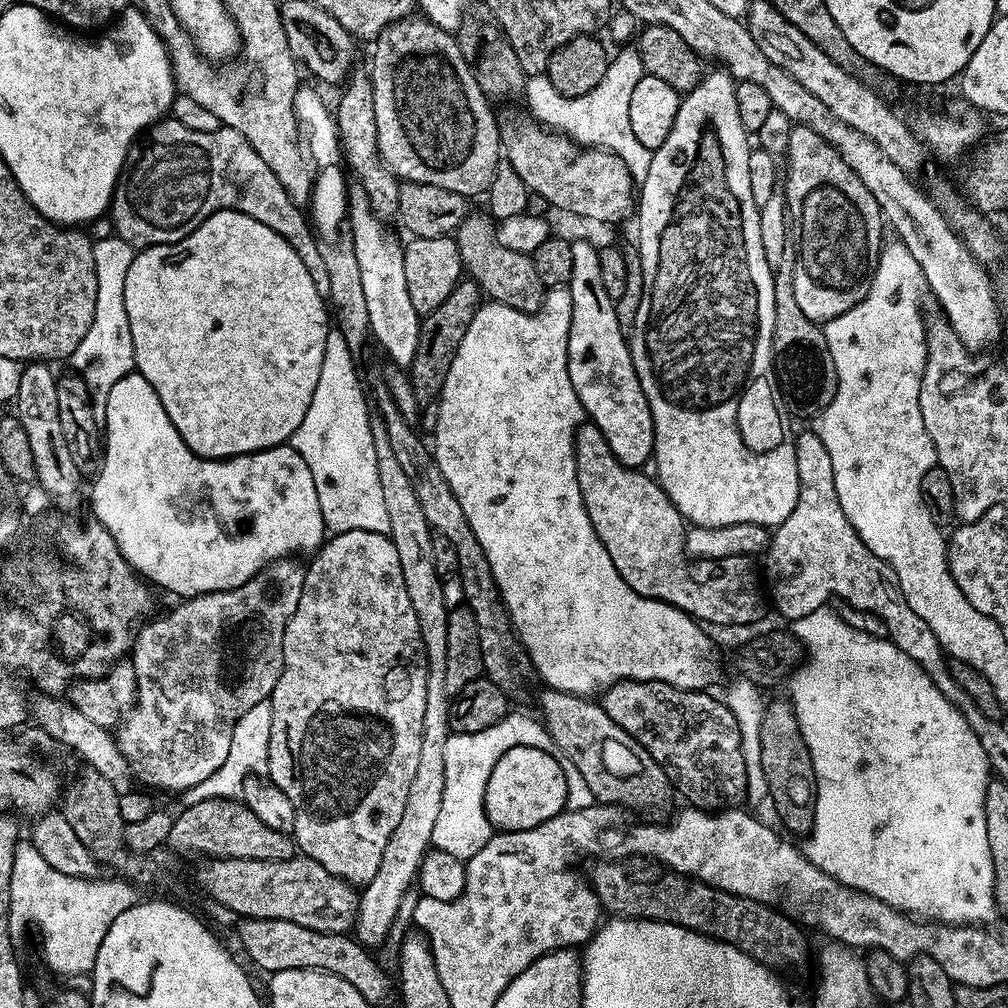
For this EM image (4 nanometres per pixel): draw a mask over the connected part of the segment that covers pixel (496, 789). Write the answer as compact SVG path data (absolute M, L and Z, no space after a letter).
M514 746L514 750L506 750L506 754L498 758L490 782L486 782L484 812L489 825L501 832L521 832L542 826L542 822L565 811L567 776L565 765L552 752L534 746Z

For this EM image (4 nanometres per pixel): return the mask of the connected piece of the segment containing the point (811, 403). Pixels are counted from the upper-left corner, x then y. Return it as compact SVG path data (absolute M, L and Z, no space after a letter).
M791 271L775 273L774 286L774 334L772 335L772 366L776 370L776 381L793 417L820 415L836 393L838 378L834 370L834 358L830 358L830 346L824 337L824 329L815 324L798 306L794 299L794 278Z

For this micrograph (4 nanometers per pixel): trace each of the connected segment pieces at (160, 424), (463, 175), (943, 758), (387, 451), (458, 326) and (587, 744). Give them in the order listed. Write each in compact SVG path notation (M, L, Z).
M138 371L127 372L110 389L110 394L106 398L106 406L102 410L102 457L104 461L100 464L100 477L92 484L92 512L91 515L118 542L118 550L122 550L122 558L130 562L130 566L135 572L140 573L145 580L151 582L157 589L165 588L168 592L173 592L179 598L191 598L193 596L205 596L211 592L221 592L222 590L234 590L242 586L250 578L254 578L268 564L273 564L276 560L295 557L296 552L308 552L312 554L325 543L326 529L322 510L318 506L318 490L314 490L314 474L310 474L310 466L306 466L306 458L294 450L291 443L280 444L276 448L267 448L261 452L251 452L241 456L229 456L226 460L209 460L207 456L199 456L178 434L174 422L170 422L170 414L166 414L166 406L162 406L162 398L142 378Z
M407 18L389 24L388 27L376 37L372 52L372 68L370 67L370 77L372 80L374 94L375 121L377 123L377 148L380 151L380 157L386 167L399 177L401 181L409 184L429 184L430 186L442 186L442 190L454 190L462 194L465 198L473 198L479 194L487 193L490 182L496 173L496 165L502 160L502 145L500 143L500 124L496 116L492 113L489 97L480 87L476 80L476 73L473 68L467 64L466 58L462 56L459 49L459 43L456 41L453 33L442 30L434 26L430 21L417 18Z
M822 606L818 610L814 610L810 614L806 614L802 618L791 621L790 631L793 636L800 639L804 645L807 659L801 663L800 667L788 677L786 681L787 699L792 702L792 709L798 718L798 726L802 730L802 738L806 738L806 746L810 750L810 758L814 762L814 774L816 775L816 817L814 818L814 826L810 835L803 841L802 851L804 857L814 866L818 866L826 874L830 874L840 884L846 888L851 888L865 896L873 896L882 902L886 902L891 908L896 908L899 912L915 914L917 917L923 918L928 922L938 924L954 924L957 926L988 926L993 923L992 919L997 919L998 909L996 907L996 891L994 890L994 858L990 854L990 838L986 834L986 810L984 803L986 802L986 790L990 779L990 765L986 756L986 750L982 750L982 742L978 740L978 734L974 732L970 725L966 722L966 718L960 711L952 705L942 694L942 690L938 690L938 686L934 686L934 682L930 678L930 674L926 674L926 670L922 670L922 666L918 666L918 662L914 662L914 658L910 658L910 654L906 654L902 650L898 650L898 646L893 644L891 640L883 635L871 636L868 632L863 632L860 628L855 628L852 624L847 624L834 609L829 606Z
M373 419L370 434L374 438L374 450L377 451L383 501L386 502L386 511L390 516L388 535L392 537L394 550L398 550L398 562L402 562L406 594L410 594L410 606L414 606L416 611L418 630L422 634L424 653L428 659L426 715L422 718L422 750L418 753L418 770L414 774L414 782L410 782L410 794L406 794L402 818L394 834L390 834L390 842L386 842L386 851L382 853L378 874L374 874L374 878L370 878L370 882L363 885L359 893L360 906L356 911L354 936L365 948L376 950L387 938L388 931L394 928L398 910L417 881L420 863L430 850L434 822L442 810L442 790L446 788L446 742L453 731L453 701L446 690L446 626L450 607L443 600L444 580L435 570L437 558L432 549L434 530L426 522L426 514L422 514L422 505L414 494L410 477L402 470L402 462L398 462L398 457L390 446L384 421Z
M470 278L461 279L456 284L450 297L442 302L441 306L423 317L420 326L418 347L414 354L414 360L408 367L411 389L414 390L414 398L417 398L422 408L432 405L439 399L441 388L444 385L446 374L450 370L450 362L458 346L461 345L462 337L470 326L478 308L482 303L482 294L479 284Z
M545 687L543 691L539 715L544 728L558 752L560 748L559 755L583 775L597 802L629 809L652 808L674 791L663 766L606 714L603 703L554 688Z

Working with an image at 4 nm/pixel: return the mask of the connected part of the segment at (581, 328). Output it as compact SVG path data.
M586 241L572 242L574 274L566 286L572 295L570 338L568 339L568 373L570 382L582 402L587 419L602 430L606 446L614 450L614 458L622 466L637 470L654 456L654 418L646 402L646 394L634 370L629 337L620 329L617 305L602 286L600 249Z

